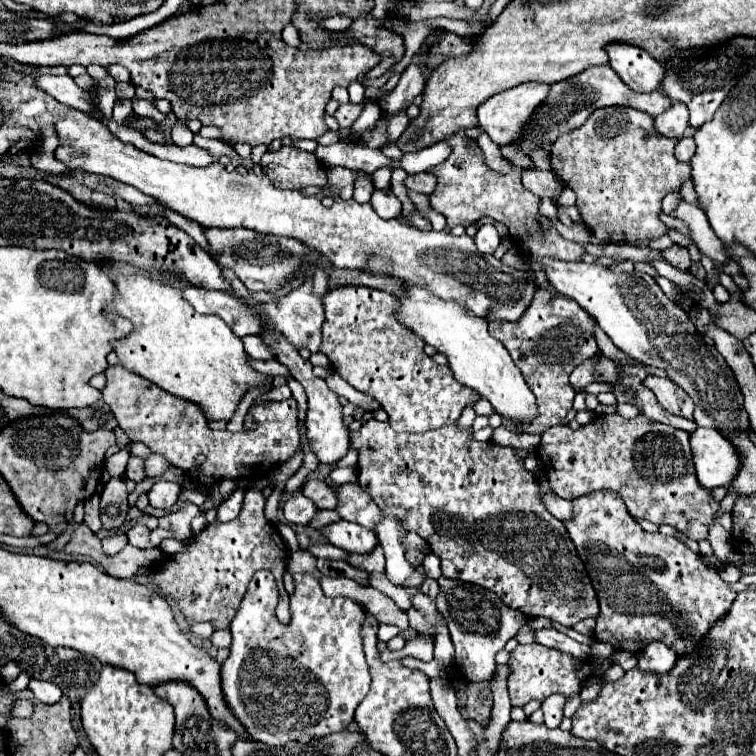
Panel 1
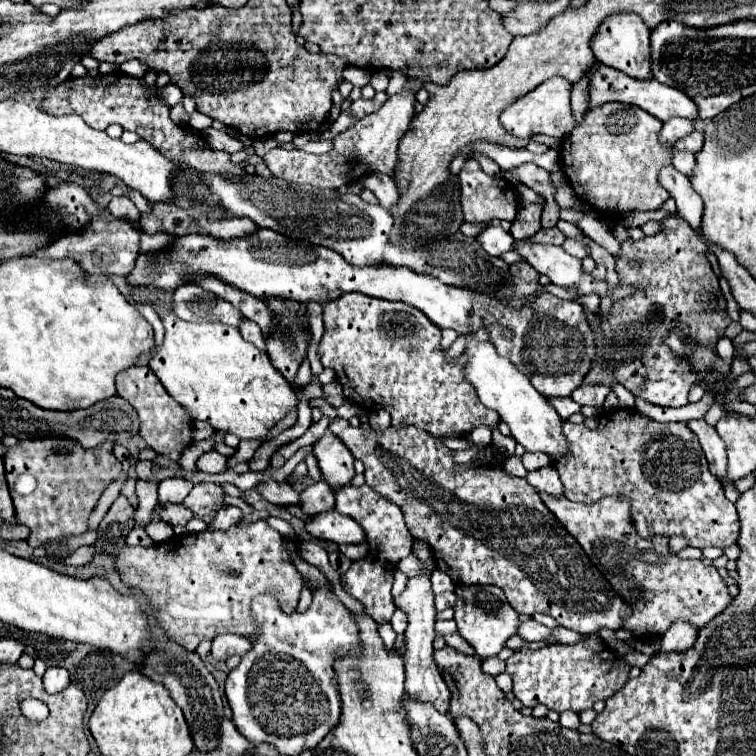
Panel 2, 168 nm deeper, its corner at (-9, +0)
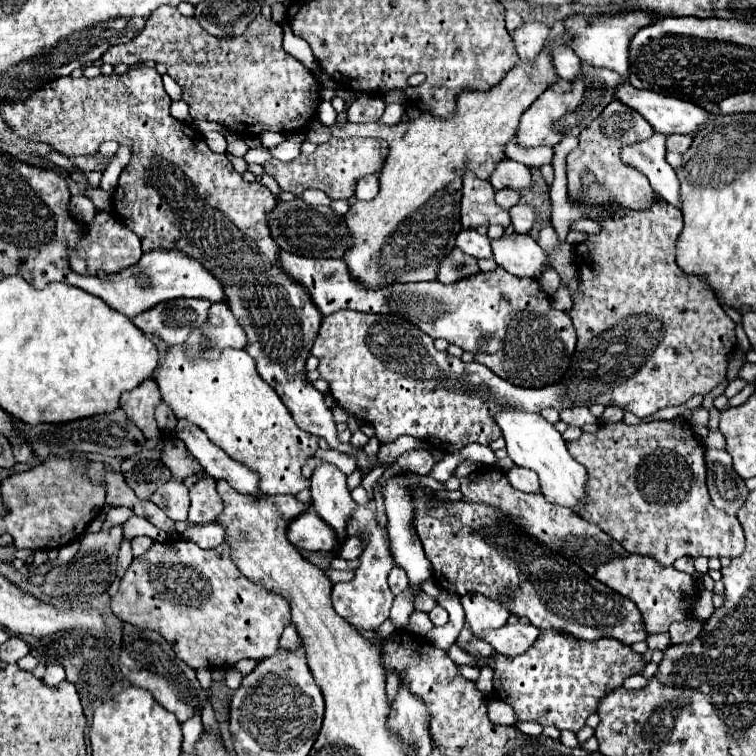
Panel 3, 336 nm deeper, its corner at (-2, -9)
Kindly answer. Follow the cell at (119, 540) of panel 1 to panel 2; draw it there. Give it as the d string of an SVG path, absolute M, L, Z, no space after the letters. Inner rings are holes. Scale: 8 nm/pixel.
M262 519L245 528L233 526L227 532L173 536L151 548L125 546L117 554L115 566L127 586L139 588L149 596L161 628L187 650L195 650L203 638L219 634L251 638L249 604L253 596L273 590L283 610L291 614L303 588L303 576L291 562L285 538Z

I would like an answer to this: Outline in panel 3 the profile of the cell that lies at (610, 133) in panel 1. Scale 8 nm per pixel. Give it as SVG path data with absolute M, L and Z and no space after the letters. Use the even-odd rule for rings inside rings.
M622 101L610 103L598 119L594 119L582 133L578 135L578 147L568 155L568 193L570 197L578 199L580 193L586 193L588 203L618 203L626 205L628 209L648 209L650 201L654 197L650 183L646 181L646 175L638 173L636 169L630 169L628 165L622 165L620 161L620 149L622 145L644 141L654 133L650 123L636 111L632 111ZM592 171L596 175L596 183L592 187L582 185L582 173Z

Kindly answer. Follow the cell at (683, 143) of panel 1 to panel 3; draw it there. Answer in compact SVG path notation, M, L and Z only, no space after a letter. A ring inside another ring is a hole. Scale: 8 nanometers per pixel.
M668 135L666 137L666 149L668 151L676 151L676 153L684 153L692 143L690 135Z

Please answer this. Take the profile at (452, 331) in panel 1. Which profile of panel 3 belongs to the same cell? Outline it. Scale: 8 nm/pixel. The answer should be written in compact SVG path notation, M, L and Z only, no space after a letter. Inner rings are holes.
M500 409L496 411L496 423L500 425L508 457L524 469L532 469L540 477L540 493L548 503L568 507L576 511L586 503L586 479L588 471L584 465L574 461L574 457L566 449L566 441L562 435L550 425L546 419L542 419L540 413L524 413L518 409Z

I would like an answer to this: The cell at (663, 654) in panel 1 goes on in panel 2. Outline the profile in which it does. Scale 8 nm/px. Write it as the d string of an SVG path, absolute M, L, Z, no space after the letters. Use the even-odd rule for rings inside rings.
M677 622L673 624L661 638L661 648L659 652L685 652L689 650L697 640L697 630L685 622Z

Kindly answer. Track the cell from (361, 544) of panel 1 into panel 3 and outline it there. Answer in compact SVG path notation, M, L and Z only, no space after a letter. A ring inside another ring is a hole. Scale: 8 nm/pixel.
M312 507L290 521L286 535L294 547L306 551L334 551L338 545L336 533L332 533Z

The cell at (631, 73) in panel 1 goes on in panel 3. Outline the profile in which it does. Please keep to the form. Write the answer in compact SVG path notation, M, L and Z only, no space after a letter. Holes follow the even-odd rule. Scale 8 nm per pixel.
M628 9L628 11L618 11L618 13L594 13L594 15L570 15L564 19L564 27L566 27L566 35L570 35L568 47L572 47L572 51L588 61L594 67L606 67L606 69L614 69L616 73L620 73L622 77L630 75L630 65L628 65L628 43L630 37L652 23L652 13L650 9Z

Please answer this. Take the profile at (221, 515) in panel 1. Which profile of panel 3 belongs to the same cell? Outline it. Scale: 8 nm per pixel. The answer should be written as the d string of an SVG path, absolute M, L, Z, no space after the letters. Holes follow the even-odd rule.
M218 523L192 525L182 533L182 539L200 545L202 549L214 549L224 541L224 529Z

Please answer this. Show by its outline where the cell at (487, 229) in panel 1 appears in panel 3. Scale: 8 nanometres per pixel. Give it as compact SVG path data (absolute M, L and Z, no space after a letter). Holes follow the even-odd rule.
M462 229L460 235L456 237L456 247L476 259L492 257L490 239L486 235L480 235L476 229Z

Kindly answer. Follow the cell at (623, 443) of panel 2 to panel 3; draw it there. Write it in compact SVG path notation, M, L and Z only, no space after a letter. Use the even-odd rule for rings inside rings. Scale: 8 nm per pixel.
M670 419L670 421L652 421L652 423L640 423L640 425L626 425L624 421L620 423L612 423L612 425L600 425L600 429L592 435L592 433L582 433L582 437L574 443L566 443L570 455L582 463L588 469L588 483L586 483L586 495L588 495L588 503L580 509L580 517L584 517L590 523L596 523L602 531L606 531L612 539L616 539L626 551L630 553L638 553L644 557L652 557L656 559L660 565L672 565L676 559L680 557L738 557L738 553L742 553L744 549L744 533L740 527L740 521L732 515L726 515L724 511L716 509L712 505L712 499L708 495L708 487L706 487L706 461L704 461L704 445L702 441L696 439L692 425L682 419Z

